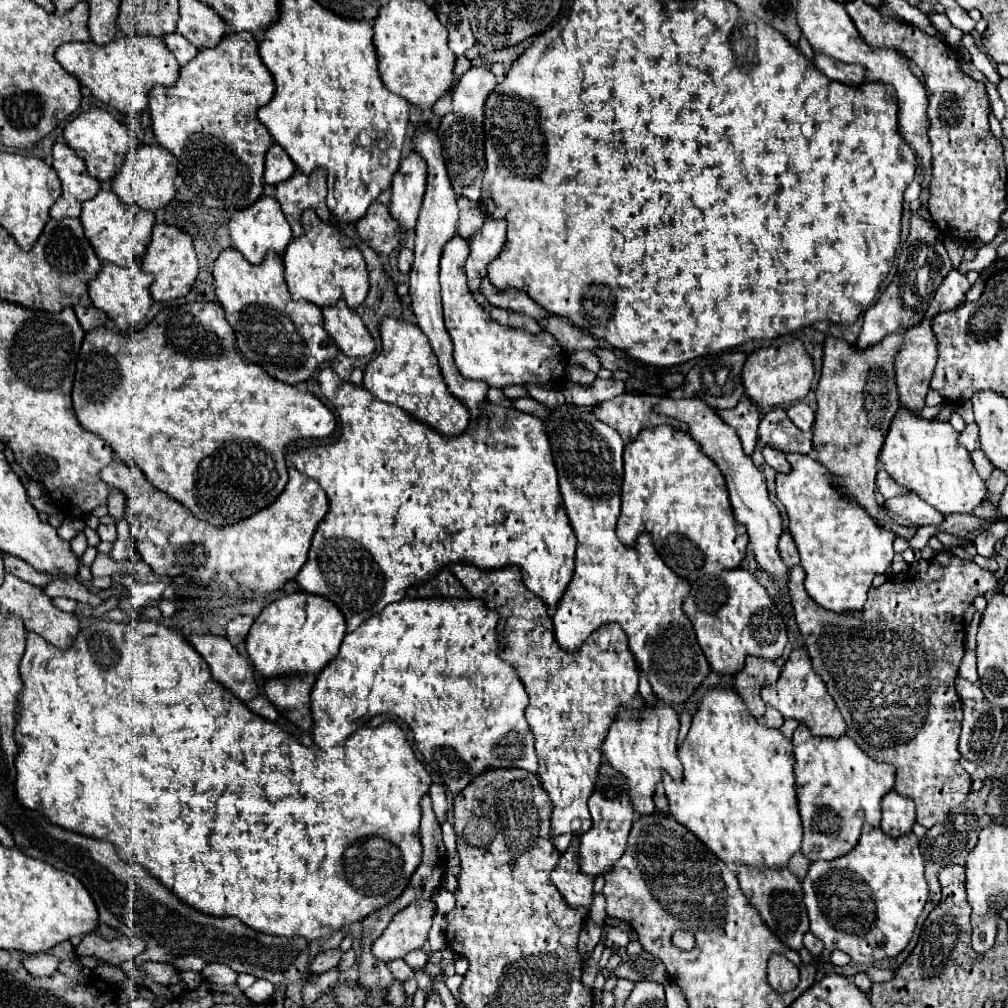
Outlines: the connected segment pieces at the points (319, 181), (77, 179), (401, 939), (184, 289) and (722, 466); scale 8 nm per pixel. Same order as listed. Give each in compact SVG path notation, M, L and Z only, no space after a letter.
M297 169L289 181L275 185L275 199L279 201L295 237L303 233L301 213L305 209L313 209L321 221L329 221L331 213L325 203L325 179L325 169L315 169L311 175L303 175Z
M67 143L53 145L53 169L61 179L63 193L51 207L51 217L79 217L81 203L91 199L101 189L99 181L87 173L85 161L77 157Z
M417 899L393 917L383 935L371 945L371 953L381 961L403 959L409 951L427 941L435 907L431 901Z
M155 225L141 267L155 277L151 285L151 297L155 301L185 297L197 277L197 257L193 249L193 237L173 225Z
M663 395L661 401L653 407L655 415L665 415L671 417L683 425L687 425L687 433L691 435L691 439L695 439L701 447L701 451L713 459L719 467L719 471L723 473L725 481L727 481L727 491L729 491L729 499L735 511L735 517L739 523L743 523L747 527L749 533L749 541L751 541L751 549L755 553L755 559L759 563L761 569L773 573L773 579L779 585L785 585L785 575L787 575L787 567L783 565L779 553L777 553L777 541L781 535L781 517L777 507L769 501L767 495L767 487L765 487L765 477L763 473L753 465L751 457L747 457L741 449L741 441L735 433L733 427L729 427L715 409L711 409L709 405L705 405L705 401L697 399L697 397L689 397L689 399L671 399L669 395Z

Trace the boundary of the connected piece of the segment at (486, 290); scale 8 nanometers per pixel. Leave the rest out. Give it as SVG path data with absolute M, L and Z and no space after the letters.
M487 279L481 283L481 293L495 307L503 307L503 309L509 309L509 311L525 313L525 315L529 315L529 317L533 317L537 321L551 315L543 307L539 307L537 303L533 303L533 299L529 299L525 293L515 291L515 289L497 289Z

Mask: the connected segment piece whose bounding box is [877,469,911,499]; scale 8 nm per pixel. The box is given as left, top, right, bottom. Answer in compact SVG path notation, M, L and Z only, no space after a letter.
M883 469L877 473L877 489L881 491L883 499L893 499L893 497L901 497L911 493L909 489L903 489L903 485L897 485Z

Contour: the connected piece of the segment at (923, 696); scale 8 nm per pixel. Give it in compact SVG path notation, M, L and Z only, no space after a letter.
M937 553L931 561L929 561L929 569L923 575L915 575L909 581L909 571L905 573L897 573L893 577L889 577L881 587L871 587L867 593L867 603L861 611L847 611L847 613L829 613L817 605L813 605L813 601L809 601L809 595L805 593L803 587L805 581L805 571L801 567L793 567L789 571L789 597L791 597L791 605L795 609L795 619L799 625L799 631L805 639L805 649L811 657L813 669L821 675L821 679L827 683L829 695L835 699L845 723L847 723L847 735L875 761L885 761L891 763L897 773L895 773L895 791L899 791L905 797L911 797L915 801L917 807L917 823L921 823L923 827L931 829L935 823L943 821L947 817L947 813L955 807L959 807L965 797L971 791L971 777L969 773L959 765L959 753L957 753L957 737L961 731L961 723L963 723L963 703L961 697L955 691L955 677L959 675L959 665L961 659L965 655L965 623L963 623L963 613L971 607L973 599L979 595L985 595L989 589L995 589L997 579L993 573L981 569L979 565L975 565L973 561L963 561L959 557L955 557L953 553Z

